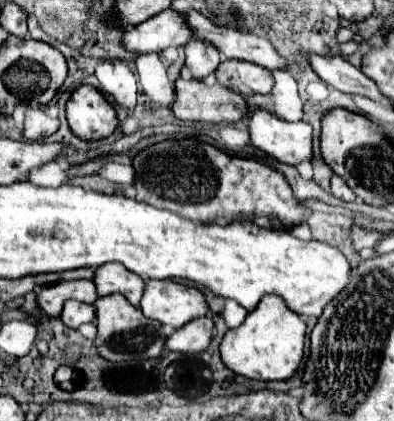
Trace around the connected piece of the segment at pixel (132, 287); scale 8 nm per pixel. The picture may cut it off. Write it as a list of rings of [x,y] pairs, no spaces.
[[[107,263],[101,265],[95,271],[95,279],[93,279],[97,293],[103,295],[113,295],[113,293],[121,293],[125,295],[135,307],[139,307],[141,301],[141,293],[145,291],[145,281],[135,275],[129,273],[121,263]]]

